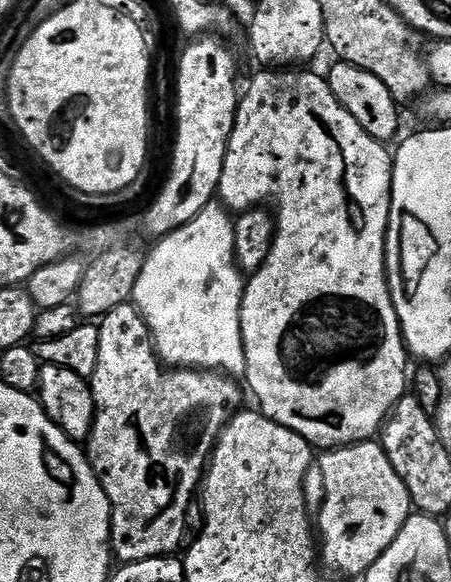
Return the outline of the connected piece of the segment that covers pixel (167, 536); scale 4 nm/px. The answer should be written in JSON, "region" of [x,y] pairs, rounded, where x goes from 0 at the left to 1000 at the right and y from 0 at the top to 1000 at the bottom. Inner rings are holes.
{"region":[[[284,517],[259,524],[244,538],[226,543],[217,557],[220,598],[215,600],[215,634],[202,643],[197,653],[206,689],[211,691],[211,729],[202,739],[197,756],[197,787],[202,804],[211,808],[211,816],[220,823],[220,832],[237,851],[237,859],[246,864],[246,945],[253,959],[266,969],[302,967],[324,960],[357,960],[377,955],[397,940],[397,931],[406,926],[406,918],[415,912],[415,876],[424,871],[424,856],[435,856],[446,832],[455,821],[459,797],[468,792],[468,782],[477,775],[477,761],[486,747],[503,735],[503,727],[532,704],[539,679],[530,674],[530,665],[519,658],[519,649],[488,641],[477,634],[373,634],[357,622],[335,579],[335,569],[326,564],[326,553],[317,548],[317,540],[297,519]]]}

